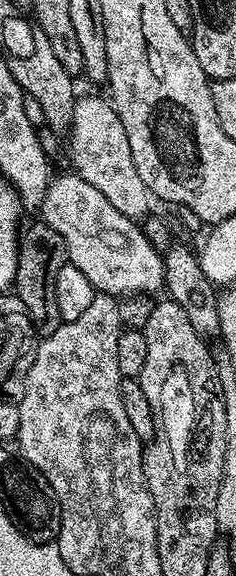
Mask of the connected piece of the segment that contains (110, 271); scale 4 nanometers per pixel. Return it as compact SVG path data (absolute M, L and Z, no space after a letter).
M75 171L60 173L57 177L55 174L49 180L38 213L45 223L58 231L58 235L62 235L62 243L66 243L68 248L70 264L78 267L78 271L82 271L82 275L86 275L86 279L90 279L92 286L100 293L109 293L111 297L119 299L129 293L152 295L155 294L155 289L164 289L164 258L150 243L150 239L146 239L143 228L118 211L101 191Z

